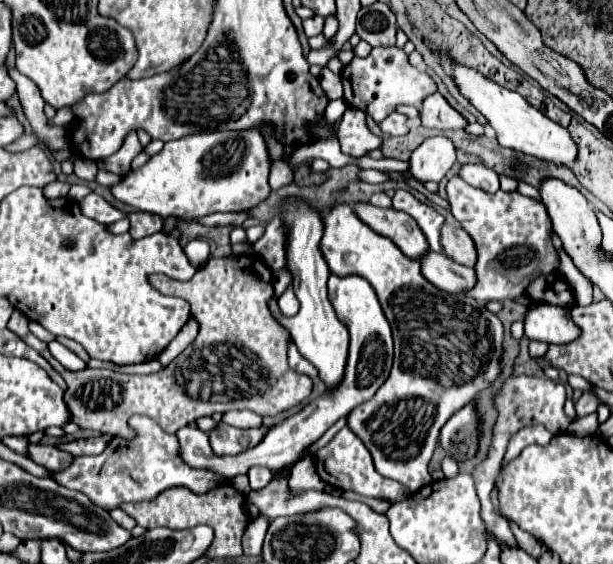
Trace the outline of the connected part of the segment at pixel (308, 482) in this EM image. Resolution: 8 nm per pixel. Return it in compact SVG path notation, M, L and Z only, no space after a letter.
M310 456L302 458L296 466L292 466L290 472L290 488L294 492L304 492L304 490L324 490L324 482L318 478L314 470L314 462Z

